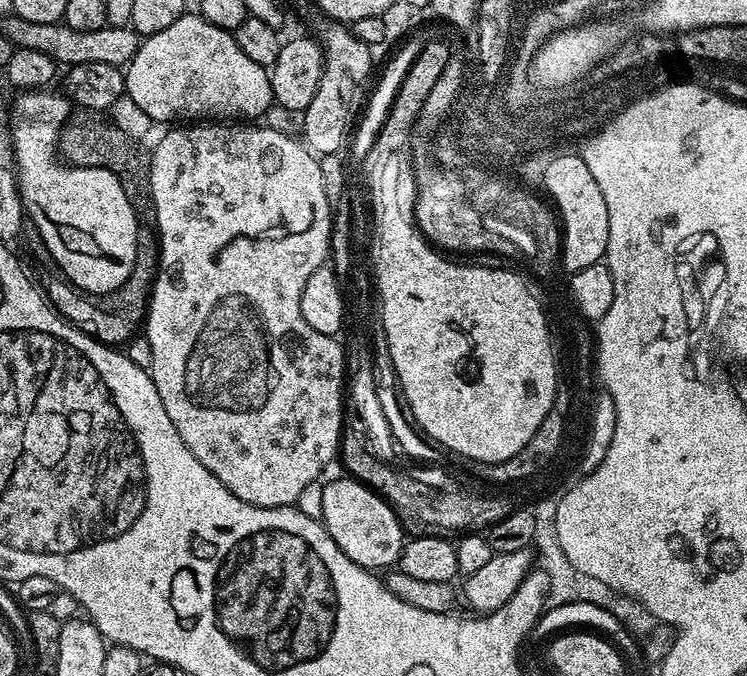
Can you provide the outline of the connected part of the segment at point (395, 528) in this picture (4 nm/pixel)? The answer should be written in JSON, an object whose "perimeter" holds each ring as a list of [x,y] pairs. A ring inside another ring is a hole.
{"perimeter":[[[357,480],[327,481],[322,490],[322,523],[334,542],[358,566],[369,570],[388,570],[400,559],[406,533],[388,501]]]}

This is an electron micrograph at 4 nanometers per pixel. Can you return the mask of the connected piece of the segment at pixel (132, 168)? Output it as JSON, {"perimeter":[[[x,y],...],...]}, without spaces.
{"perimeter":[[[76,110],[69,115],[68,121],[62,125],[62,135],[59,147],[63,159],[74,168],[105,168],[122,182],[122,190],[126,190],[126,198],[137,210],[147,209],[150,204],[148,191],[148,161],[147,151],[140,149],[141,145],[132,140],[118,126],[113,124],[107,115],[87,110]]]}

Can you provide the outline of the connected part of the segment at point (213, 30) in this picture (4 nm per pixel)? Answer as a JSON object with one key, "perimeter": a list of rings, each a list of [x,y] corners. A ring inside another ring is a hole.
{"perimeter":[[[199,14],[180,16],[178,22],[166,26],[166,30],[143,37],[127,65],[124,86],[128,97],[138,102],[154,122],[252,122],[263,117],[274,104],[269,69],[246,58],[233,33],[206,22]]]}

